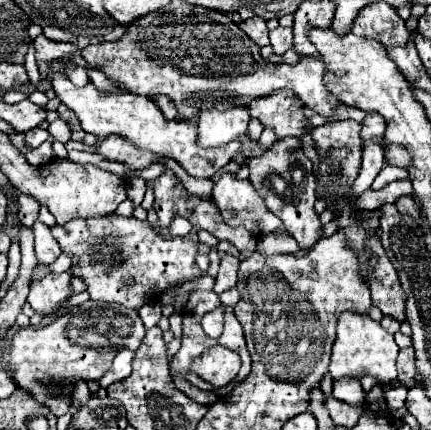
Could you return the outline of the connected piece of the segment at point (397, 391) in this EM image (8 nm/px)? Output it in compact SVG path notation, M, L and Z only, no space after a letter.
M403 385L391 387L391 389L387 391L387 395L385 395L385 399L387 399L391 411L401 409L401 407L405 405L405 397L407 397L407 387L403 387Z

